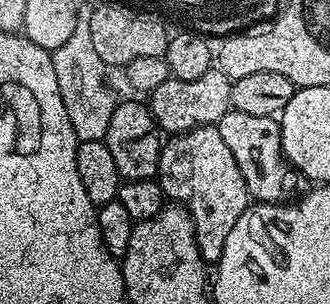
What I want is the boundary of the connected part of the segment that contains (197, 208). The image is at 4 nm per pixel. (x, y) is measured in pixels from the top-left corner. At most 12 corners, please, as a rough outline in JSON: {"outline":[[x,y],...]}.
{"outline":[[218,126],[166,140],[159,188],[218,264],[249,205]]}

